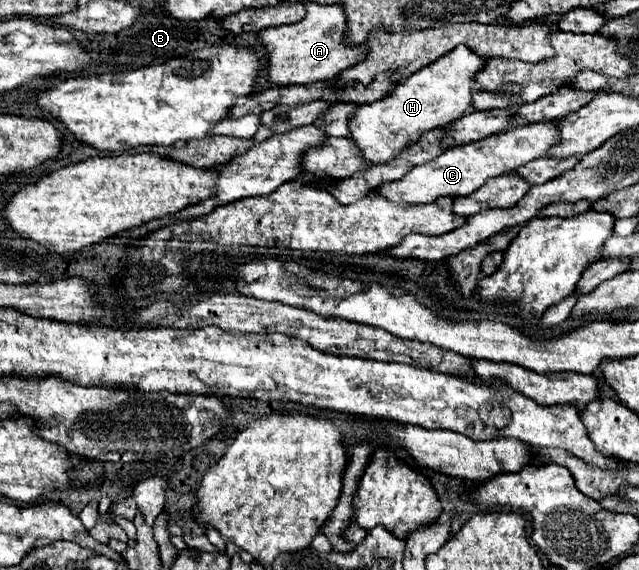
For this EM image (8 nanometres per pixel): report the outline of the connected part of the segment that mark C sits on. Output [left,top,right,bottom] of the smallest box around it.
[374,122,560,204]

